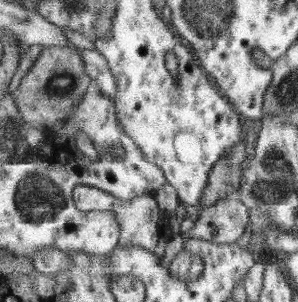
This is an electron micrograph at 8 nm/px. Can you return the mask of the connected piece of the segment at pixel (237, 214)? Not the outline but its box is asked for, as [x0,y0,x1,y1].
[182,195,250,243]

